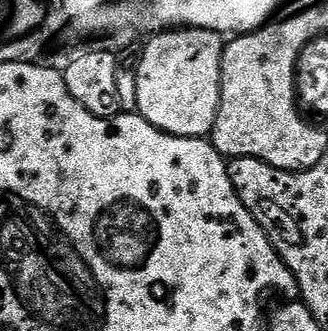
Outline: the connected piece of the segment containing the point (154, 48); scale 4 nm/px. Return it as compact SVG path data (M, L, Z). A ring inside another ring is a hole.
M173 29L155 34L147 42L136 71L136 109L154 127L175 137L207 138L212 132L220 106L220 68L225 42L221 34L205 29Z

